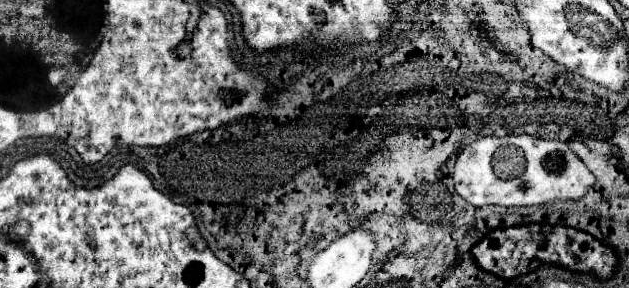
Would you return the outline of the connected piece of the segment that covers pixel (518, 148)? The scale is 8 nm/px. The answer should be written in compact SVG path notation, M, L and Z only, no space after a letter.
M487 136L471 142L461 150L455 162L455 190L473 206L533 206L551 200L577 200L595 182L587 166L573 154L573 150L555 140L541 140L535 136Z

